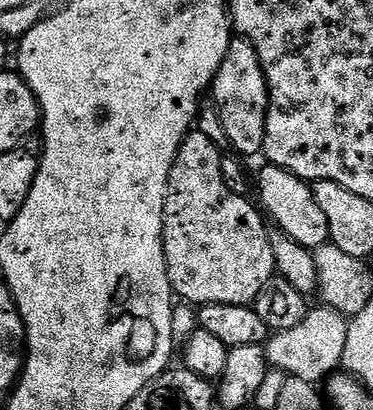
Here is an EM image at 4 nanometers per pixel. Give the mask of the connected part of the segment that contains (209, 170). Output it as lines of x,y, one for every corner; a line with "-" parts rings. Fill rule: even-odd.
192,132
187,135
187,139
183,141
181,148
177,152
175,163
169,176
169,184
167,185
167,199
165,200
165,208
163,209
163,251
165,252
165,264
167,265
169,284
171,285
172,291
178,297
179,294
183,297
180,299
184,303
194,304
196,307
208,306
209,304
252,305
257,296
257,292
261,292
261,288
265,288
265,284
269,284
269,280
276,277
273,248
269,244
269,236
267,235
269,229
268,223
265,221
264,215
257,209
254,201
251,201
252,203
247,202
248,199
246,197
231,194
227,190
221,174
221,162
223,158
224,155
221,153
221,147
213,144
213,140
209,140
209,136

